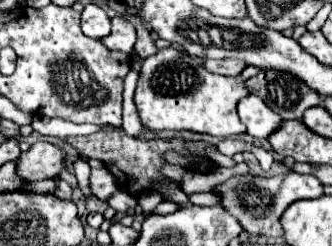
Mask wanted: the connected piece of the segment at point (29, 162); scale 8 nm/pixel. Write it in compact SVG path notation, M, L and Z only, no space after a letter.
M38 141L30 147L30 151L18 157L18 175L24 179L50 179L60 175L66 169L66 153L58 145Z

